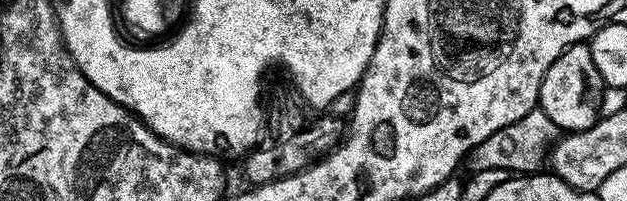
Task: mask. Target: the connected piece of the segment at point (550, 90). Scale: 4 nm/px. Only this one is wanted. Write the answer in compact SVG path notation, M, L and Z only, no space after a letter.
M578 42L576 46L563 50L561 56L553 60L549 72L545 72L537 106L548 114L560 131L588 130L600 113L603 90L604 84L597 72L597 64L593 64L590 45Z

